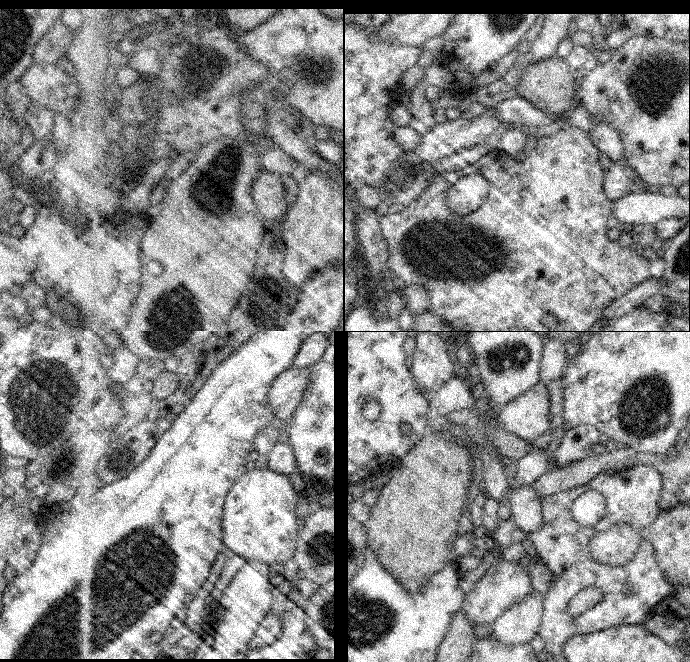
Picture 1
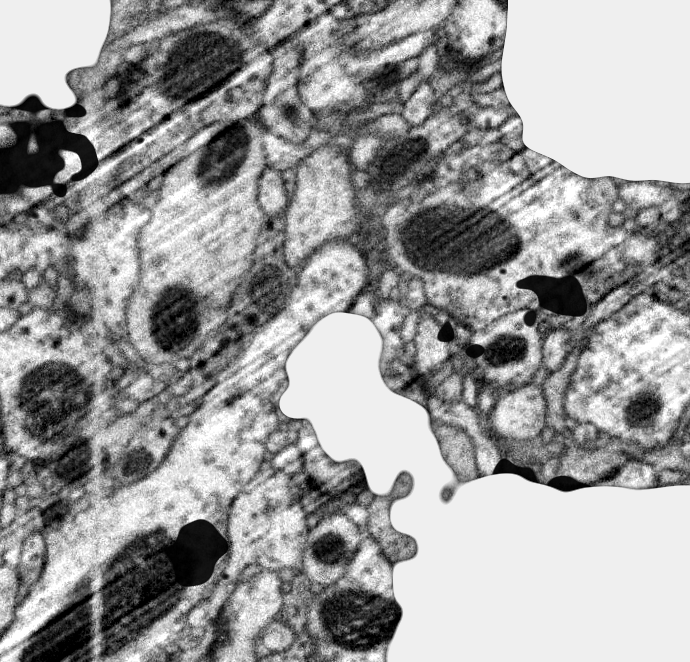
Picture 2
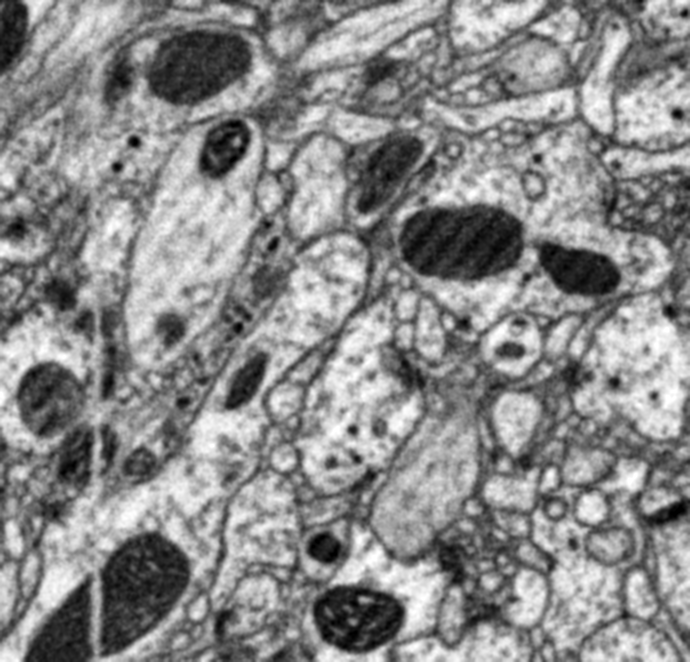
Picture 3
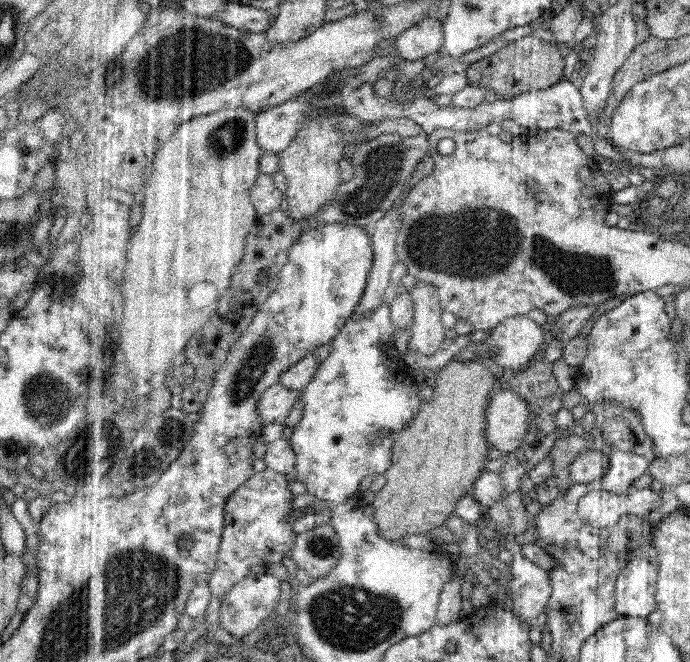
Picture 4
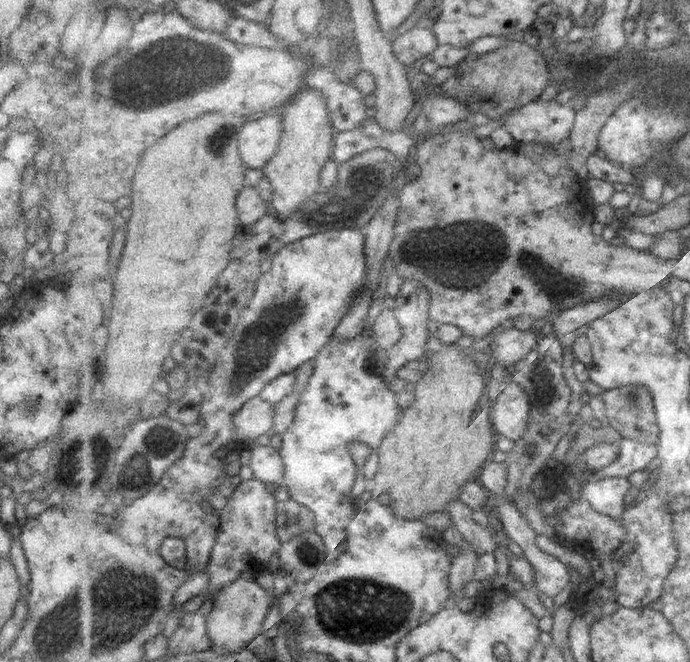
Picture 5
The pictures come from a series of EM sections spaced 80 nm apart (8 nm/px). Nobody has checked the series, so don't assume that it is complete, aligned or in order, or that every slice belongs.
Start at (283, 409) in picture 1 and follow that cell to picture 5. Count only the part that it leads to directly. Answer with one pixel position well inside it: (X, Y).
(257, 419)

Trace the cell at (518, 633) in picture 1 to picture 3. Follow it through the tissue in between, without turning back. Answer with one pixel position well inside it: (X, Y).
(527, 608)

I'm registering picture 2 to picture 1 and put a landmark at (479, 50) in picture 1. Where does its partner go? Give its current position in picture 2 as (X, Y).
(481, 37)

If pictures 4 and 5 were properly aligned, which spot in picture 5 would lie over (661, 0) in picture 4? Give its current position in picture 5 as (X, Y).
(651, 10)

